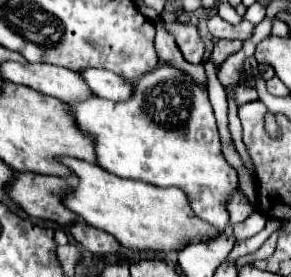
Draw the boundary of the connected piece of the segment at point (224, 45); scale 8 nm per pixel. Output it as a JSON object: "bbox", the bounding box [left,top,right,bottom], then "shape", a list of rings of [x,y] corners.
{"bbox":[212,39,240,65],"shape":[[[220,39],[212,51],[212,59],[216,65],[220,65],[224,59],[228,59],[232,53],[240,51],[240,41],[228,41],[228,39]]]}

